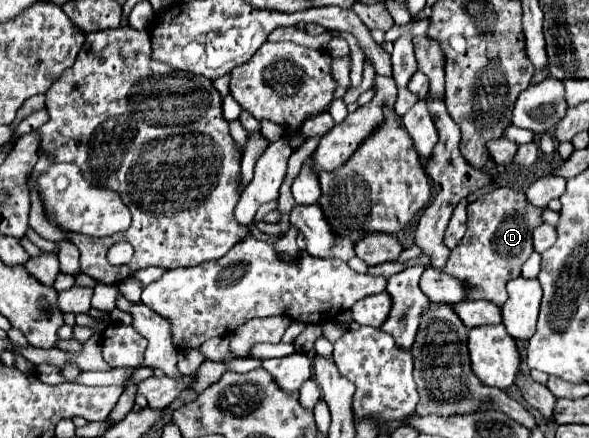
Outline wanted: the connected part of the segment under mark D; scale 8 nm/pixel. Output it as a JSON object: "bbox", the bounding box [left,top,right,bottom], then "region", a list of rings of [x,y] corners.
{"bbox":[443,187,545,305],"region":[[[499,187],[487,195],[481,195],[479,199],[475,199],[467,205],[467,233],[465,233],[463,241],[451,251],[451,257],[443,269],[447,275],[457,277],[465,285],[465,299],[463,301],[485,299],[495,305],[503,305],[507,301],[505,285],[509,279],[521,275],[523,263],[533,253],[533,231],[535,231],[535,227],[539,227],[543,223],[543,219],[541,219],[543,211],[545,209],[529,203],[525,193],[513,191],[511,187]]]}

